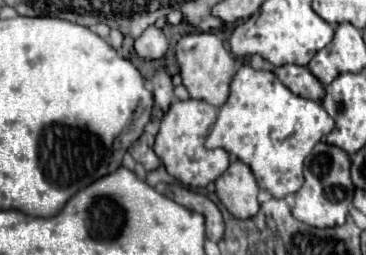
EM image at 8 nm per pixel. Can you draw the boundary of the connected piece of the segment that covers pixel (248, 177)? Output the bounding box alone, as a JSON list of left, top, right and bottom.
[216,160,260,220]

